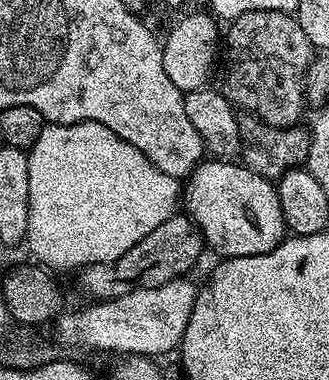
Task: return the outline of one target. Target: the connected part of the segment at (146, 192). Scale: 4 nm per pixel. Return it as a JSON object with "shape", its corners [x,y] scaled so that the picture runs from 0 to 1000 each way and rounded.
{"shape":[[[219,321],[201,332],[176,332],[170,326],[140,329],[119,363],[106,368],[97,392],[85,397],[85,411],[88,611],[82,639],[88,637],[91,663],[116,679],[103,682],[128,703],[146,705],[152,713],[222,711],[222,716],[234,716],[252,700],[350,684],[362,674],[374,674],[374,663],[386,663],[386,653],[410,653],[410,642],[422,642],[422,632],[435,632],[435,621],[447,621],[447,611],[471,611],[471,600],[483,600],[483,589],[495,589],[495,579],[508,579],[541,561],[541,471],[508,463],[508,453],[483,453],[483,442],[471,442],[471,432],[459,432],[459,421],[447,421],[447,411],[435,411],[435,400],[422,400],[422,389],[386,379],[386,368],[350,358],[350,347],[337,347],[337,337],[325,337],[298,321]]]}

